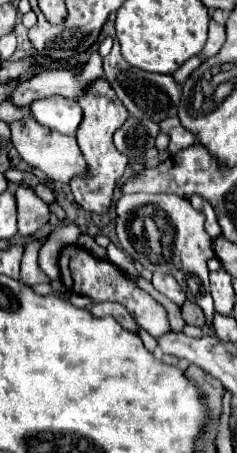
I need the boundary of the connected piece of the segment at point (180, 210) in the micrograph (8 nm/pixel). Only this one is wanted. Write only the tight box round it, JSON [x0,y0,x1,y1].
[116,194,214,336]

